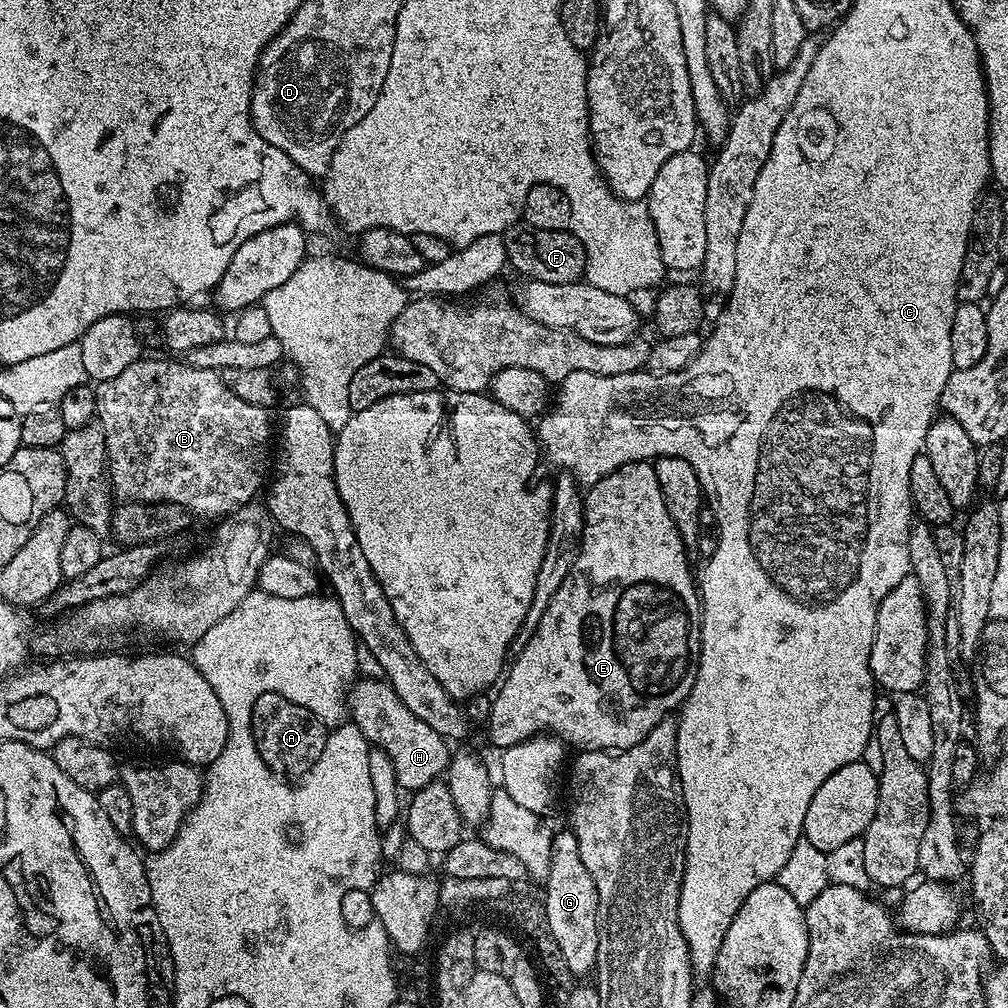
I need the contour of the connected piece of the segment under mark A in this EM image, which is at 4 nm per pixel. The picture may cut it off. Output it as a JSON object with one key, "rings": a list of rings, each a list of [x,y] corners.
{"rings":[[[266,690],[260,695],[258,702],[254,702],[252,737],[262,762],[266,762],[266,766],[270,766],[270,770],[276,776],[303,778],[311,773],[318,758],[322,758],[328,732],[322,721],[316,718],[310,710],[295,705],[287,698],[282,698],[279,692],[272,693]]]}

